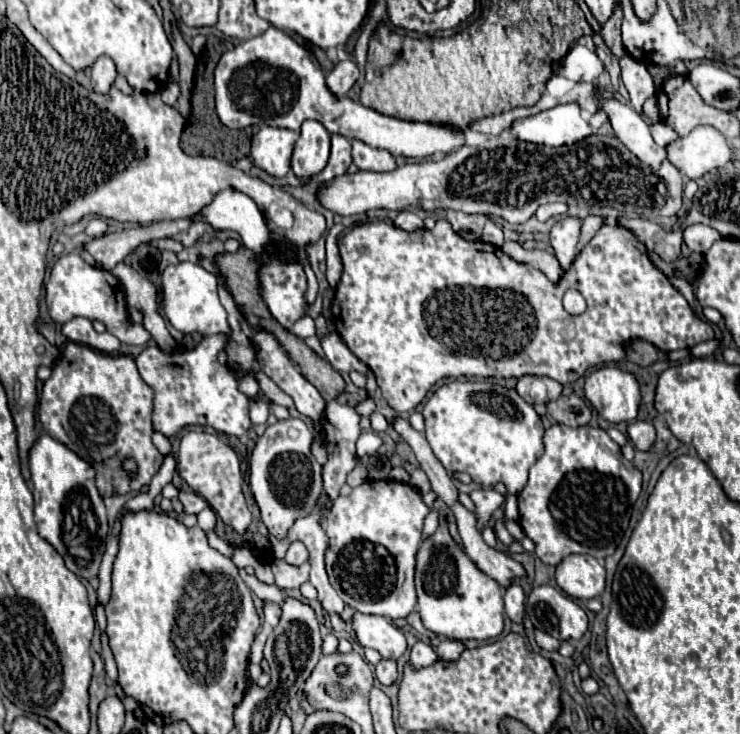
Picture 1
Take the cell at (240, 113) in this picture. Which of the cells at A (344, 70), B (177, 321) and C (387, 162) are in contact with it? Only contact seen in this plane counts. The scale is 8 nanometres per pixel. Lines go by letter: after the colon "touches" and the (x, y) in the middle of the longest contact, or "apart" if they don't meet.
A: touches (331, 91)
B: apart
C: touches (374, 147)

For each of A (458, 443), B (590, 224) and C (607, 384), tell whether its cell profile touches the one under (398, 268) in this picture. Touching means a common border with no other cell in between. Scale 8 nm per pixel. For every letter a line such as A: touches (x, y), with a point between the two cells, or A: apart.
A: touches (461, 379)
B: touches (591, 238)
C: touches (606, 364)

